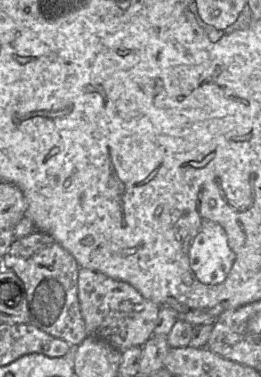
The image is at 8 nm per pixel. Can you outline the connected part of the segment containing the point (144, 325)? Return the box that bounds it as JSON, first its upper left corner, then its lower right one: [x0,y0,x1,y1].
[78,266,160,351]

